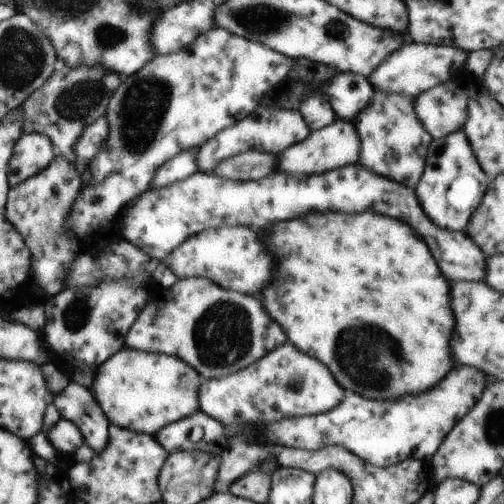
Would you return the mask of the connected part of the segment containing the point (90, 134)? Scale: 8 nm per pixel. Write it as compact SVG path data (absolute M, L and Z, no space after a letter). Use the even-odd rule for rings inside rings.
M105 116L98 117L81 132L79 139L73 144L73 151L79 161L79 166L84 167L89 160L101 151L101 146L109 133L108 121Z

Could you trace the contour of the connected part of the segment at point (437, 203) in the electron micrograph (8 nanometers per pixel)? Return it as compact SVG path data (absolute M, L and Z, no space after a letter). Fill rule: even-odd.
M455 132L434 140L428 149L426 170L416 186L416 196L426 216L444 230L466 230L472 212L480 206L480 198L486 192L486 174L478 166L476 156L470 150L468 138L464 132Z

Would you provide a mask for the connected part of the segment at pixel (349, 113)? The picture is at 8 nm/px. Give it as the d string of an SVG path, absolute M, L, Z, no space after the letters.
M340 72L320 88L320 94L324 94L338 118L352 120L371 103L373 88L362 75Z

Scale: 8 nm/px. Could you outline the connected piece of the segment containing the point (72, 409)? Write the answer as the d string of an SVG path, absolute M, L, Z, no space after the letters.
M70 380L65 389L53 396L52 404L58 408L62 418L78 426L84 443L96 453L108 444L110 422L96 404L91 390Z

